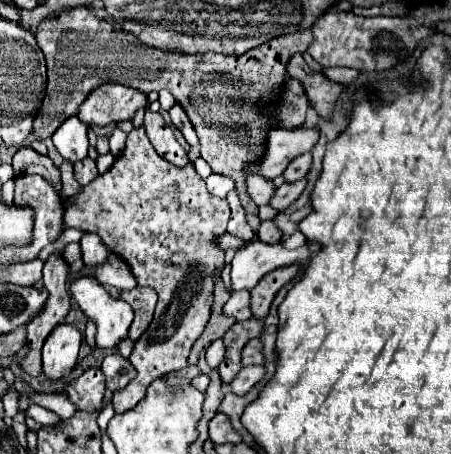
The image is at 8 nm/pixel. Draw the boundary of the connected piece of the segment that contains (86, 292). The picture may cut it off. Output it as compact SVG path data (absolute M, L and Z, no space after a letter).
M84 275L72 281L70 295L86 317L94 321L98 347L114 347L128 335L128 327L134 319L132 307L122 299L114 299L96 277Z

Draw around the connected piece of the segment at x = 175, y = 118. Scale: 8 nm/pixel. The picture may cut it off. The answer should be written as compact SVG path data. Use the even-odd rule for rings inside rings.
M180 103L172 105L172 109L170 109L168 113L170 113L172 123L174 123L174 125L176 125L176 127L182 131L184 139L188 141L188 145L198 147L198 137L196 137L196 131L194 131L194 127L192 127L192 123L190 123L190 119L188 119L186 111L182 109L182 105L180 105Z

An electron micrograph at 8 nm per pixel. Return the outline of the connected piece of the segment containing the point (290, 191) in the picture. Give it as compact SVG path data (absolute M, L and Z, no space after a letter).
M300 179L300 181L296 181L296 183L282 183L282 185L276 189L276 193L272 195L270 207L276 209L276 211L288 209L288 207L298 199L298 195L302 193L304 185L306 185L306 179Z

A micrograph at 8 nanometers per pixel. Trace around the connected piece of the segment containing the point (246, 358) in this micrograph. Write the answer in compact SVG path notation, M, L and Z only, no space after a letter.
M250 339L244 349L242 349L242 367L248 367L248 365L260 365L264 361L262 357L262 343L260 339Z

